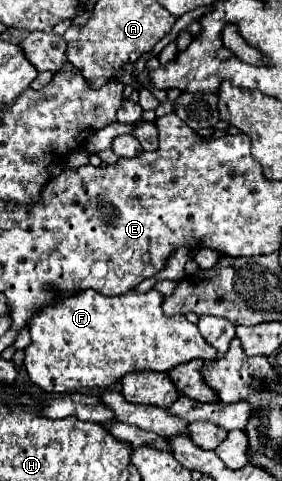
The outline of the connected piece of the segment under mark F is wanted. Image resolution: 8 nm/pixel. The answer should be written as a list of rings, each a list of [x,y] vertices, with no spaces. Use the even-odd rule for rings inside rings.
[[[83,290],[75,294],[55,294],[49,306],[35,312],[29,320],[31,344],[25,348],[25,368],[29,378],[41,386],[45,392],[73,392],[81,388],[111,386],[129,372],[155,370],[167,372],[173,366],[189,362],[193,358],[213,360],[217,350],[213,350],[205,338],[199,334],[195,324],[189,324],[185,316],[165,316],[161,310],[163,294],[159,290],[149,292],[125,292],[121,296],[105,296],[97,290]]]

